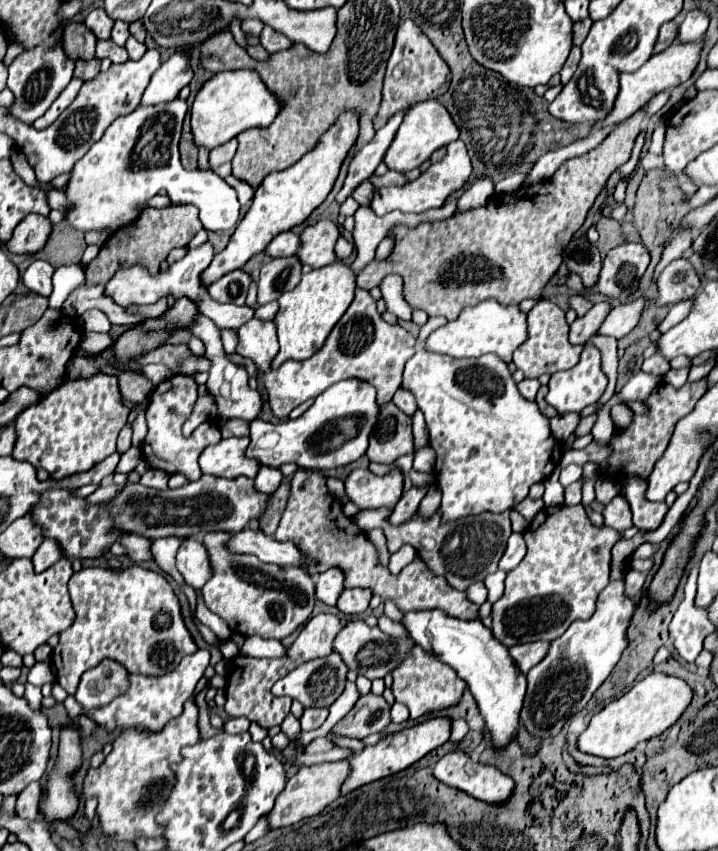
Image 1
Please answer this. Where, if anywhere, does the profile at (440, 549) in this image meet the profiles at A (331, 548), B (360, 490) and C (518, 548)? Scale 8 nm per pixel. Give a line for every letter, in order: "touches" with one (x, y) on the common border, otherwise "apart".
A: touches (441, 576)
B: touches (376, 508)
C: touches (504, 550)

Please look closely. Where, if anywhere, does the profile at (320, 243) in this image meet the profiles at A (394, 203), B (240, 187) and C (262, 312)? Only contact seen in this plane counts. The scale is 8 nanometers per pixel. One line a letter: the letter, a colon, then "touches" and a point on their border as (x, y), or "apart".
A: apart
B: apart
C: apart

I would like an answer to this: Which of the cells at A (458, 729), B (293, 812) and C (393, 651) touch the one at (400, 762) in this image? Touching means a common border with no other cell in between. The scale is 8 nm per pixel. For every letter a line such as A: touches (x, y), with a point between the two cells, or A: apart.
A: touches (449, 730)
B: touches (345, 777)
C: apart

